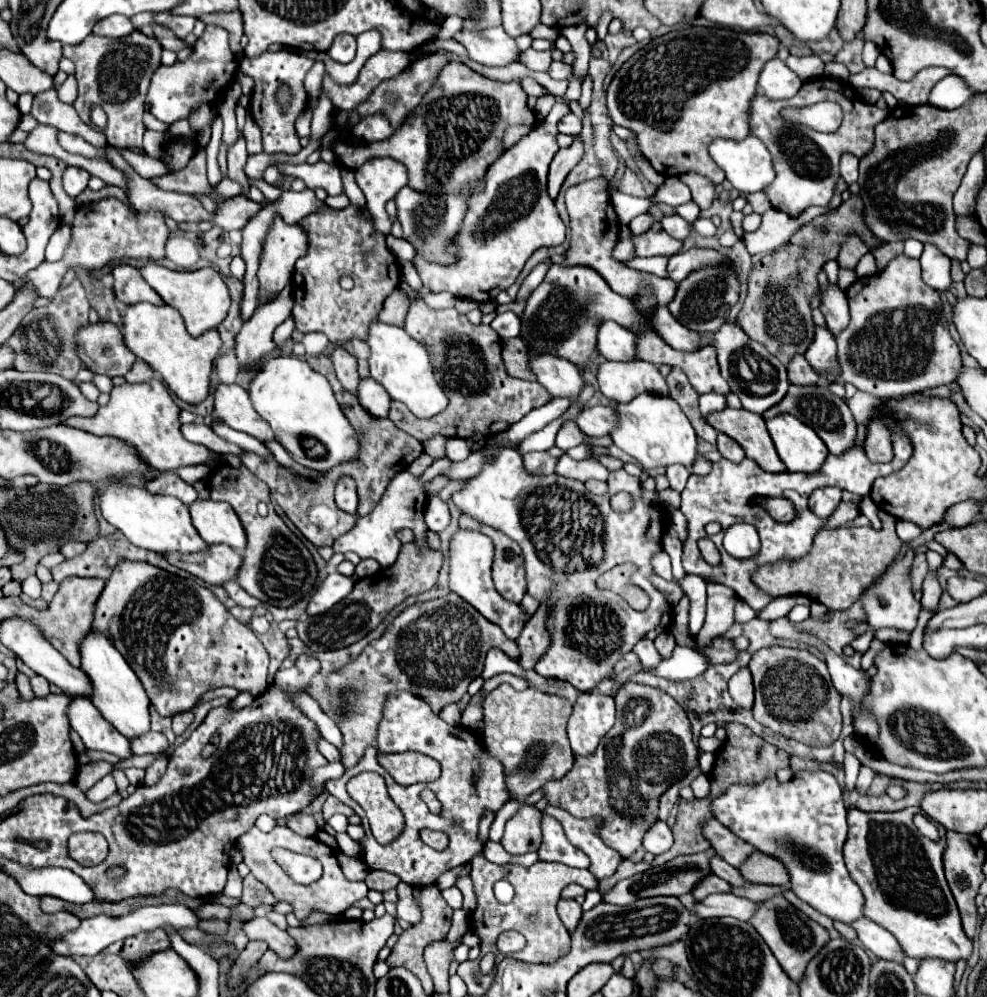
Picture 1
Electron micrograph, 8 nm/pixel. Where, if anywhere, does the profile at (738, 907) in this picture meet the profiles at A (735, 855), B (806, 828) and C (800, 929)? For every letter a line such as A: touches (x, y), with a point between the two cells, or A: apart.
A: apart
B: apart
C: touches (755, 913)

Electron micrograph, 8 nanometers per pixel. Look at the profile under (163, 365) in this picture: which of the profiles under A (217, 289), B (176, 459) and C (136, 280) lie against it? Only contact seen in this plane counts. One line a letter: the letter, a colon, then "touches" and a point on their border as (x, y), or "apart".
A: touches (184, 322)
B: touches (166, 385)
C: touches (145, 301)

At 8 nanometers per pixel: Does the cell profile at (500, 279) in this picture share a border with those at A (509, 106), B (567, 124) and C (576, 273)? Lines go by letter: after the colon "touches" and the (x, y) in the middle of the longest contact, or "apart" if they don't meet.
A: touches (493, 163)
B: touches (560, 119)
C: apart

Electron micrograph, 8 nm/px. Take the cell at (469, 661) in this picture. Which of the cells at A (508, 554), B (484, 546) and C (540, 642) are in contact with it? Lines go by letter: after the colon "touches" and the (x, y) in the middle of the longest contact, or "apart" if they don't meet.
A: apart
B: touches (483, 615)
C: touches (518, 648)

